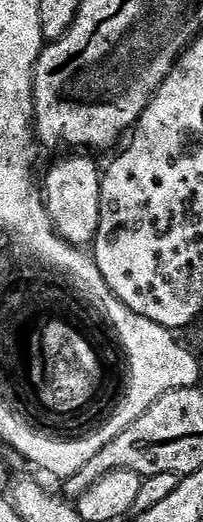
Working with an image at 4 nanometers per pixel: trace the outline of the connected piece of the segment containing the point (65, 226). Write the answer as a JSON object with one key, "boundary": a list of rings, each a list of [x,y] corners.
{"boundary":[[[68,153],[53,165],[42,181],[42,198],[52,218],[56,234],[67,244],[88,245],[93,242],[100,224],[101,164],[87,159],[84,153]]]}

